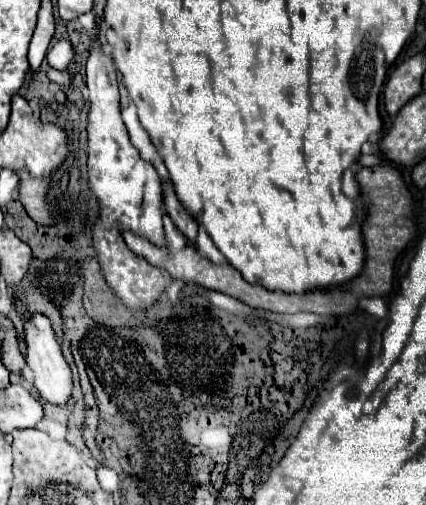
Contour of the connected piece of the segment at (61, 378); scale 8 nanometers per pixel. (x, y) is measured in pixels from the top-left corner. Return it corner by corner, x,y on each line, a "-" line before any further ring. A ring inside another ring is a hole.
34,314
26,322
24,328
26,328
26,344
28,344
26,364
34,374
34,388
38,390
40,398
44,398
46,402
50,402
54,406
68,404
70,398
72,398
72,384
70,384
72,374
70,374
70,368
68,368
68,364
66,364
66,360
62,356
60,342
56,340
56,334
52,330
50,320
44,314

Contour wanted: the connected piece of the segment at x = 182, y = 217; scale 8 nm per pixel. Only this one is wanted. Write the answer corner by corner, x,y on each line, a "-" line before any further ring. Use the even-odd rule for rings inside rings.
164,184
164,204
166,204
166,212
172,218
174,226
188,238
188,242
194,244
196,236
198,236
198,224
194,222
194,218
178,202
172,184

